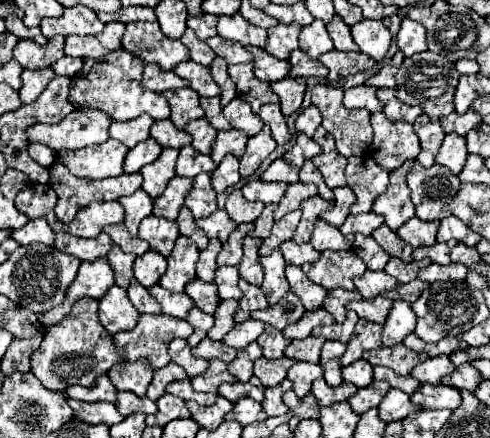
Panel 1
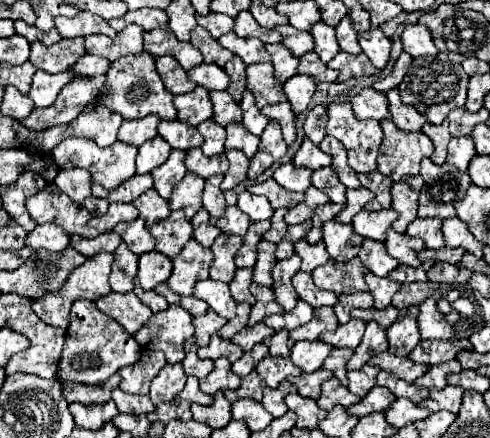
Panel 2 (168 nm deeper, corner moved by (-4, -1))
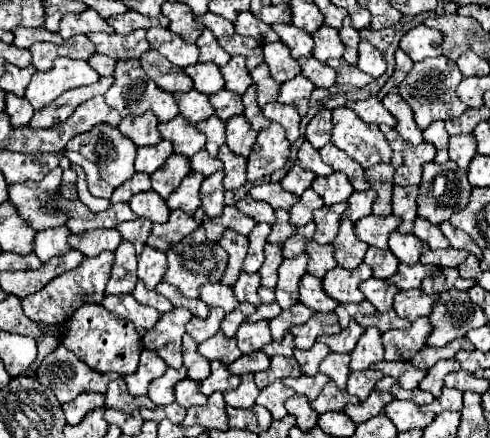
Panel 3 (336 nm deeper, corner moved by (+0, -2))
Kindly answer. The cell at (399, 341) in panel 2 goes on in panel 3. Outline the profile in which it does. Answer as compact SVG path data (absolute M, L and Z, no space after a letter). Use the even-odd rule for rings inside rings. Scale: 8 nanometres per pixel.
M420 317L412 321L412 327L408 329L394 329L386 331L382 335L382 343L386 349L388 361L410 361L418 349L426 345L426 337L430 335L432 325L428 317Z

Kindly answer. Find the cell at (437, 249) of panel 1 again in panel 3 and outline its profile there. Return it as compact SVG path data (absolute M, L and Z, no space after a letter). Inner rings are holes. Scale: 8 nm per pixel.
M440 249L440 251L426 251L420 257L420 263L436 265L436 267L458 267L470 253L460 249Z

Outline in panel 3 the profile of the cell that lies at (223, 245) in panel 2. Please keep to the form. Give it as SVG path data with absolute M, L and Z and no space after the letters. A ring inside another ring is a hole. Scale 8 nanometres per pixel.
M226 229L220 245L228 251L230 259L228 259L228 267L226 267L226 273L222 277L222 283L224 285L234 285L238 281L238 275L242 271L242 261L246 257L246 251L248 251L248 237L236 233L234 229Z

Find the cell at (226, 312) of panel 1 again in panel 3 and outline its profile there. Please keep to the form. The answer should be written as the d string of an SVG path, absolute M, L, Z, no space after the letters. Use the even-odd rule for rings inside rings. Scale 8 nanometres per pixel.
M240 303L232 313L228 313L228 315L224 317L224 321L222 321L222 331L224 331L224 335L226 335L226 337L234 337L236 331L238 331L238 327L246 321L248 315L254 313L254 309L256 309L256 307L250 305L250 303Z

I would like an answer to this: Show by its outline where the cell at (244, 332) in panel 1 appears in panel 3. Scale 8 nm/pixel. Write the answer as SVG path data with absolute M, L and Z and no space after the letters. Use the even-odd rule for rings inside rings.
M256 321L256 323L242 323L238 333L236 333L236 341L238 347L244 355L260 351L262 345L270 343L270 329L268 329L268 321Z

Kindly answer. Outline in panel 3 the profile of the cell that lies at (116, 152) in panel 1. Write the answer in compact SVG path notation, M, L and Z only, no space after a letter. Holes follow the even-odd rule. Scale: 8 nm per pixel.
M96 125L96 129L74 137L68 145L68 151L76 151L88 161L96 163L100 169L100 177L116 189L124 181L132 177L136 145L130 137L118 131L112 125Z

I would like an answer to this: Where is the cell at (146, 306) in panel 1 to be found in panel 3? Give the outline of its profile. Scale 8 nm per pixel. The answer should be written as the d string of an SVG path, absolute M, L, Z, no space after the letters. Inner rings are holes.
M138 281L138 285L136 285L136 289L134 289L134 293L132 293L132 295L134 295L134 299L136 299L136 301L140 301L140 303L144 303L144 305L154 307L154 309L158 309L160 313L166 313L166 311L170 311L170 309L172 309L172 303L170 303L166 297L162 297L162 295L160 295L160 293L156 293L156 291L146 289L142 281Z

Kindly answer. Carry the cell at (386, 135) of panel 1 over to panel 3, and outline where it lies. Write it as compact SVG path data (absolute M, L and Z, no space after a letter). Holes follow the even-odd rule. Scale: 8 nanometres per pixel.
M386 125L380 127L384 137L388 139L394 155L392 155L392 165L396 169L394 183L400 187L406 187L410 183L420 185L422 181L422 165L428 161L434 161L436 147L432 143L420 143L420 145L410 145L404 141L396 129L390 129Z

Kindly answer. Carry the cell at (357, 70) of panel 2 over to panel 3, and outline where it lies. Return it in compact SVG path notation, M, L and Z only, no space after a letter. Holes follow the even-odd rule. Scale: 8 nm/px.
M328 59L326 61L328 67L332 67L336 73L338 73L338 79L336 83L340 85L352 85L352 87L364 87L368 85L374 77L372 75L366 75L362 73L360 69L352 67L352 65L346 65L342 59Z

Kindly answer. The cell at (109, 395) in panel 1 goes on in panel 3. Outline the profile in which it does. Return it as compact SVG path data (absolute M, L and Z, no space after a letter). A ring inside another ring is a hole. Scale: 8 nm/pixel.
M62 343L52 351L52 355L40 361L36 371L40 385L50 389L60 403L68 403L72 397L86 391L106 393L108 383L116 377L118 373L96 373L94 369L88 369L88 365L84 365Z

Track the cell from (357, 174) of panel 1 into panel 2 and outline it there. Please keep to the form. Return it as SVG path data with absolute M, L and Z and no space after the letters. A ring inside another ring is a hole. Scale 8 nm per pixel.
M370 172L370 174L358 174L358 178L360 178L360 184L364 188L374 192L374 200L364 206L366 210L390 208L390 202L392 202L392 198L390 198L392 180L388 180L388 176L384 176L380 172Z

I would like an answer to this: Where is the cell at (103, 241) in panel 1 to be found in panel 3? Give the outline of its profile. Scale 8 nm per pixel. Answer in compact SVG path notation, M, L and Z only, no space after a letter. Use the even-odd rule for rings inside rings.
M92 229L92 233L70 235L68 245L86 257L96 257L102 251L116 251L122 237L116 229Z

